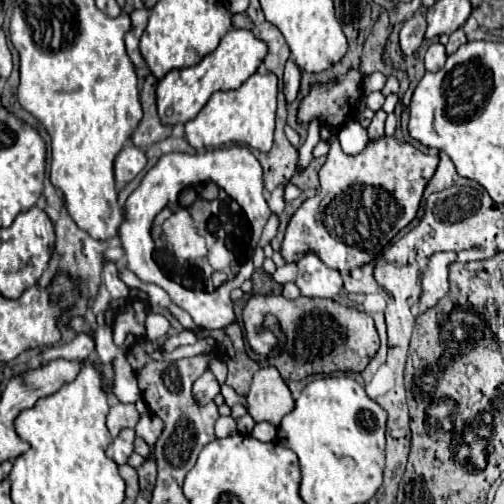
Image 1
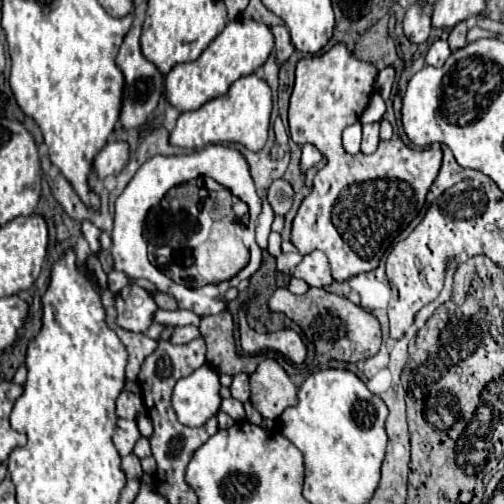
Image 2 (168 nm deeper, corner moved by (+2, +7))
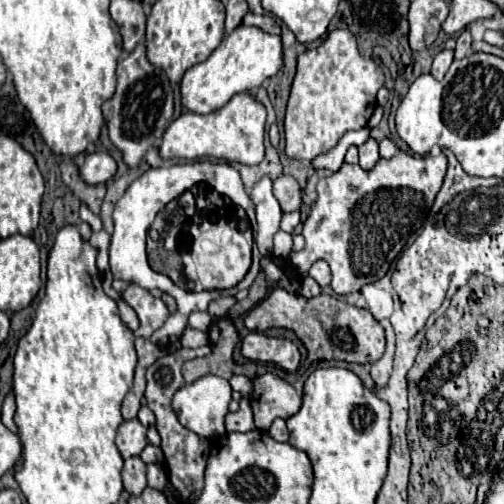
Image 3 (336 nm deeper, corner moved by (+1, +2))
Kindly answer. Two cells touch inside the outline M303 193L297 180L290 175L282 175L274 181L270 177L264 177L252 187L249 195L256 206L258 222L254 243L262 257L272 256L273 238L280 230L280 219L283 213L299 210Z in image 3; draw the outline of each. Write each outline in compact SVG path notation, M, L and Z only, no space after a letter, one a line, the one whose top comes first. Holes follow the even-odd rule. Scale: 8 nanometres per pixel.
M282 175L273 181L273 193L280 203L283 213L296 212L299 210L302 201L301 186L297 180L290 175Z
M270 177L261 178L252 187L249 193L250 199L255 204L255 214L257 220L257 233L255 233L254 243L260 250L262 257L272 256L273 238L280 230L280 219L283 212L280 203L273 193L273 181Z

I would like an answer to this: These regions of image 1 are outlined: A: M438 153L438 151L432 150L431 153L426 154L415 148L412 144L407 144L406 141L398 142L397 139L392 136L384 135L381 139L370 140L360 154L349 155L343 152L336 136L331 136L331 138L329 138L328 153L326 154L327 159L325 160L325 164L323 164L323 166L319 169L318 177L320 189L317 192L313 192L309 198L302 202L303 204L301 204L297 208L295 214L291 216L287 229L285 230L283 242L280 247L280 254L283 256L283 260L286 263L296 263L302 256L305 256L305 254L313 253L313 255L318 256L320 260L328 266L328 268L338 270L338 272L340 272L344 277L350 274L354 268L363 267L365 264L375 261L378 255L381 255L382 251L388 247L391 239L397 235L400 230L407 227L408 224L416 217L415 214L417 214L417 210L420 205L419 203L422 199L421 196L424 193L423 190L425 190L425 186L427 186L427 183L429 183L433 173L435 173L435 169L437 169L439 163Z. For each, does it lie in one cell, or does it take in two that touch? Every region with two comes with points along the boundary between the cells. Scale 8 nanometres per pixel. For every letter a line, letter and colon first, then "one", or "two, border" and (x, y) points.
A: one

